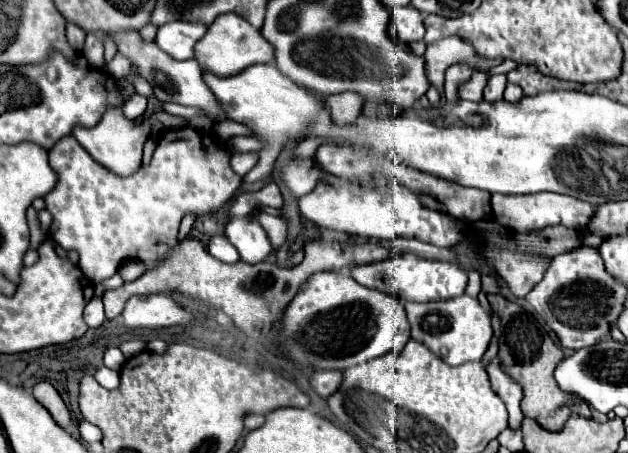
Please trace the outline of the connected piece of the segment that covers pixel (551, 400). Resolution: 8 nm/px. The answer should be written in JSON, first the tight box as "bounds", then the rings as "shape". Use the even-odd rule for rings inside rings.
{"bounds":[488,295,592,431],"shape":[[[488,295],[488,301],[490,301],[492,311],[500,317],[500,325],[502,325],[502,337],[498,345],[500,365],[502,365],[502,371],[514,377],[522,387],[524,397],[522,397],[520,407],[522,407],[524,417],[534,419],[542,429],[548,429],[548,431],[564,429],[564,423],[574,413],[590,419],[592,415],[584,401],[558,389],[552,373],[554,373],[556,363],[562,361],[564,353],[550,339],[550,335],[538,325],[538,321],[528,311],[524,311],[518,303],[510,303],[500,295]]]}

